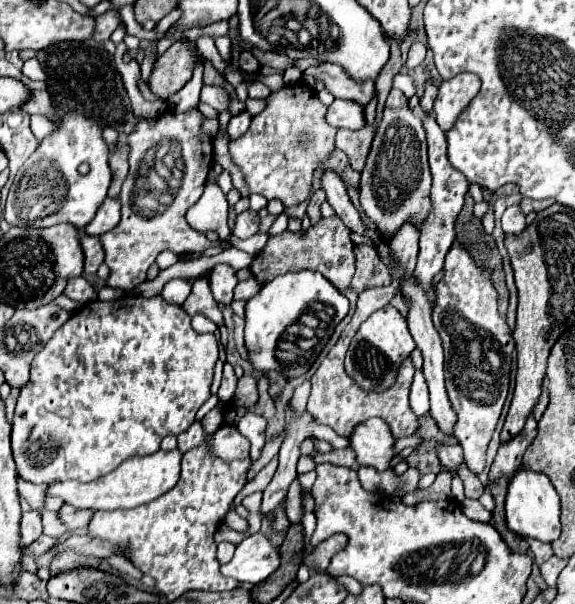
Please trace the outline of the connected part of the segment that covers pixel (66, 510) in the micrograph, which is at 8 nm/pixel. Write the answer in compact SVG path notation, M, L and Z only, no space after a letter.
M64 504L60 508L58 516L60 516L60 520L64 522L64 526L68 530L78 530L78 528L84 528L86 526L86 520L90 520L92 512L90 510L74 510L68 504Z

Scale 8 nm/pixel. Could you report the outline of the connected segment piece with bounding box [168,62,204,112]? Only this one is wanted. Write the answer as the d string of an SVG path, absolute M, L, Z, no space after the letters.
M197 62L190 81L168 99L168 103L172 109L186 112L198 108L200 92L203 86L203 70L203 64Z

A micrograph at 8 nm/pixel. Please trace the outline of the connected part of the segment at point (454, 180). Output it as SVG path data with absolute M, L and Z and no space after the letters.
M424 114L422 118L424 122L424 130L426 130L426 138L428 138L428 158L430 158L430 170L432 170L432 198L434 198L434 216L430 216L430 220L426 222L426 228L422 228L422 236L420 236L420 254L418 254L418 264L416 270L412 274L412 278L418 282L418 286L426 292L432 308L436 302L436 290L434 290L434 276L442 270L444 266L444 258L450 252L454 240L456 240L456 232L454 232L454 220L464 204L464 194L468 192L468 180L466 176L462 176L456 168L450 166L448 158L446 158L446 134L440 130L440 126L436 124L432 114Z

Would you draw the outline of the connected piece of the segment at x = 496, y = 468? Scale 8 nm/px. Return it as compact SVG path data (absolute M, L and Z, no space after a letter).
M530 414L528 420L526 420L526 426L522 428L522 432L518 436L514 436L512 440L500 444L498 454L496 454L494 462L492 462L490 480L500 478L502 474L506 474L510 478L518 470L518 466L522 464L522 456L524 456L526 448L530 446L530 442L536 436L536 428L538 428L538 422L536 422L534 414Z

